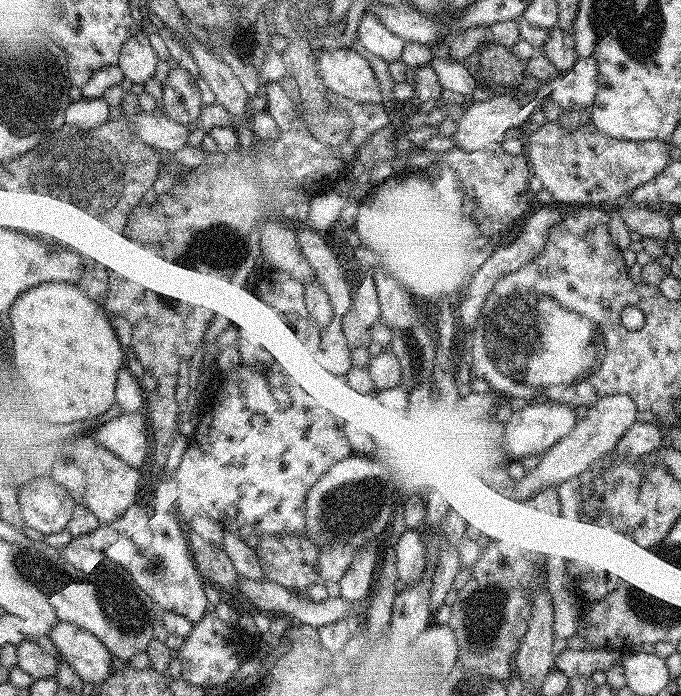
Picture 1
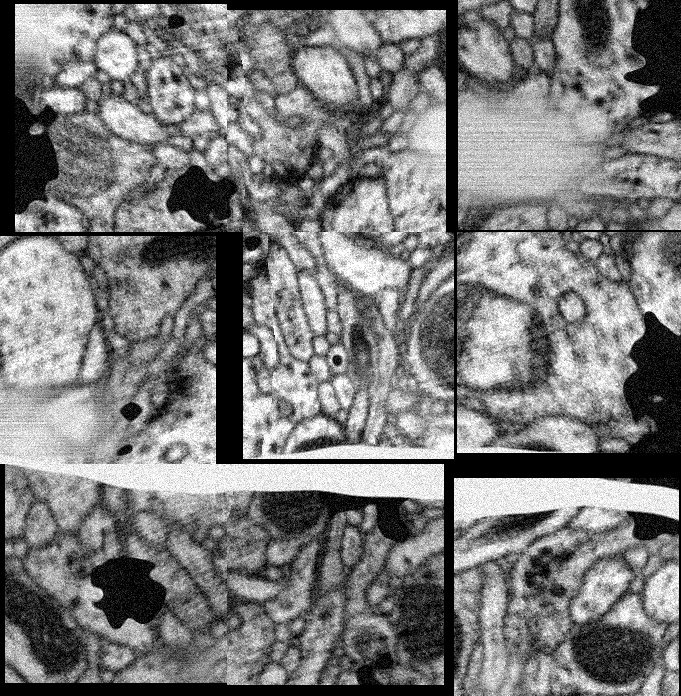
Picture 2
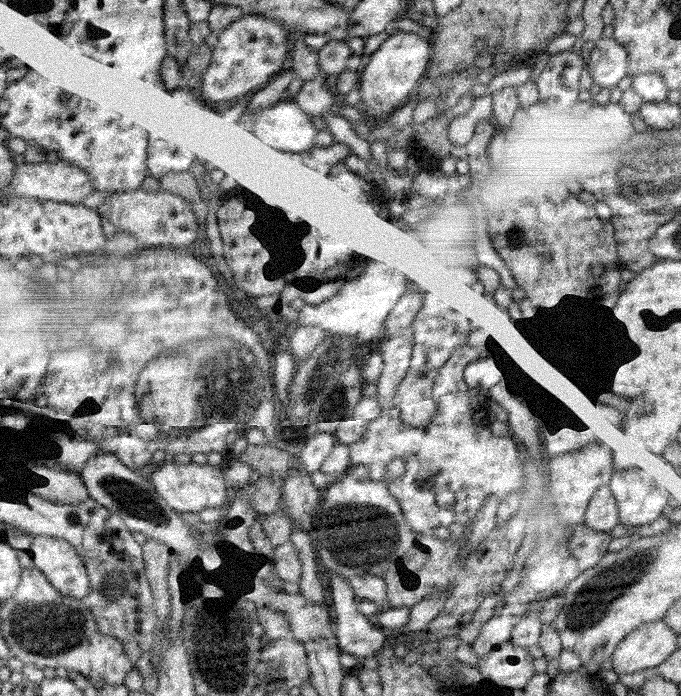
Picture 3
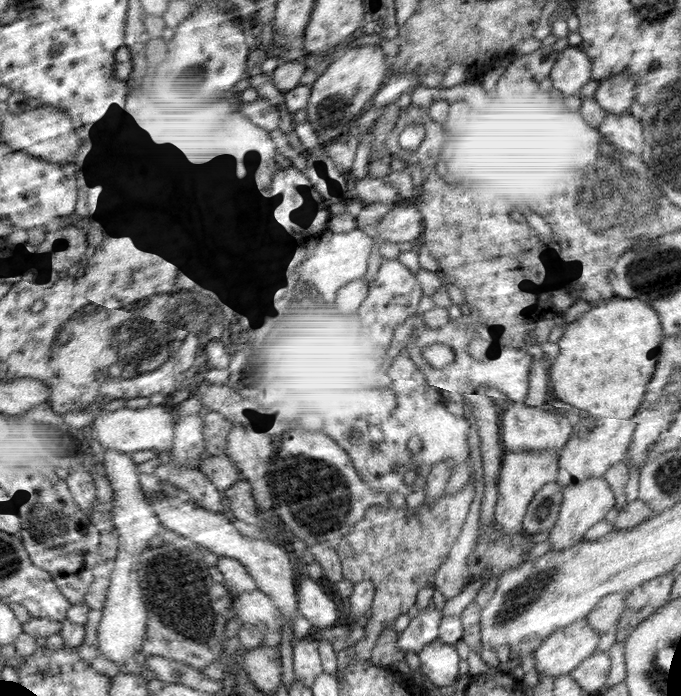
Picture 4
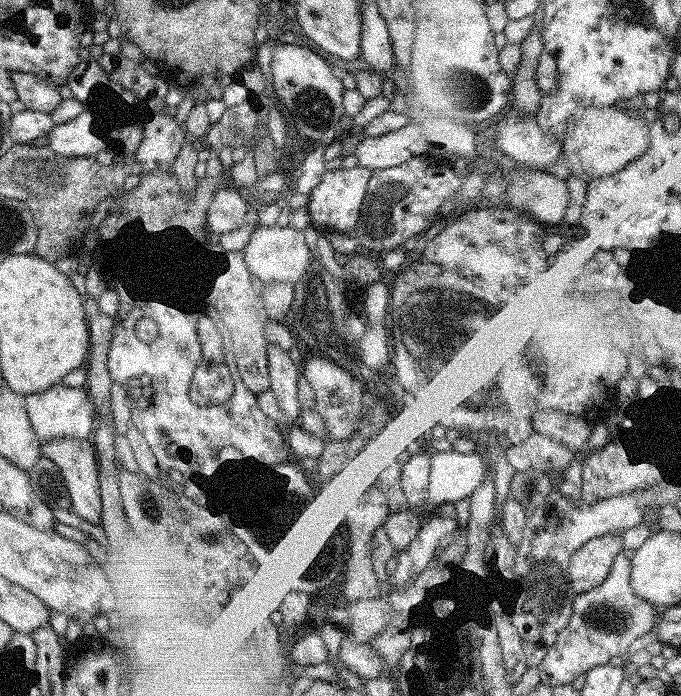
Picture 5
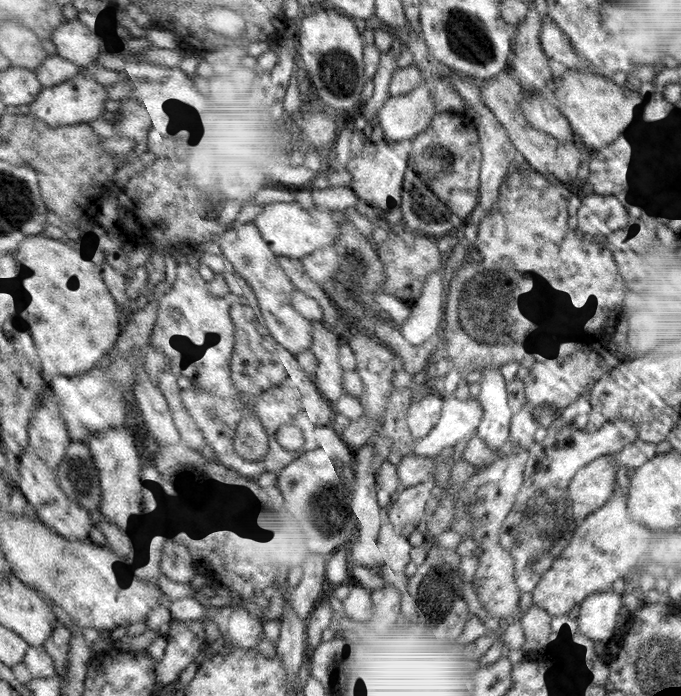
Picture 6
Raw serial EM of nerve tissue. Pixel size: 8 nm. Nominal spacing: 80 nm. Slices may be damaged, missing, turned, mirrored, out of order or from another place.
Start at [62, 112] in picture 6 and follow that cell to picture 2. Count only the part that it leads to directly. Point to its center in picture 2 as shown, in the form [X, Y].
[120, 116]

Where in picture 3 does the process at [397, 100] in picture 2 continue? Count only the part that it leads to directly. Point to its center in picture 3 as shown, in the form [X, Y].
[315, 98]

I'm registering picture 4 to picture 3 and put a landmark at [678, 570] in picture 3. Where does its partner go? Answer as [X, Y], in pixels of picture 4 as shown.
[601, 578]

